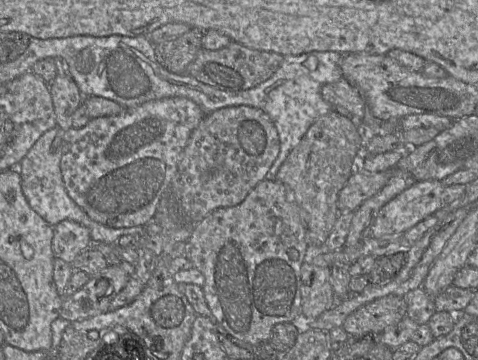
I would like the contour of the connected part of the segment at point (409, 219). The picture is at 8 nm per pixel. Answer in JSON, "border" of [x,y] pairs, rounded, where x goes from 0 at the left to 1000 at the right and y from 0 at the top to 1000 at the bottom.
{"border":[[[918,500],[872,503],[847,525],[791,589],[774,642],[774,658],[835,650],[906,597],[925,572],[929,514]]]}

